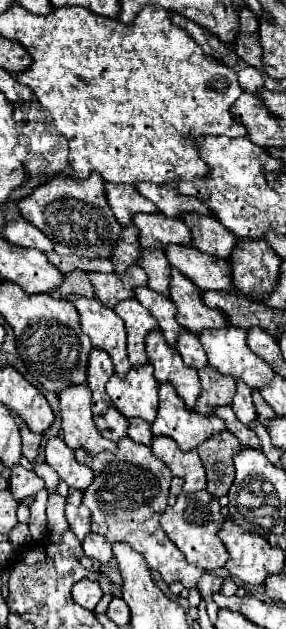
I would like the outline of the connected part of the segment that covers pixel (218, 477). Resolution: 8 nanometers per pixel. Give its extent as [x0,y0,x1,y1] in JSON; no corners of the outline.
[198,430,242,498]

